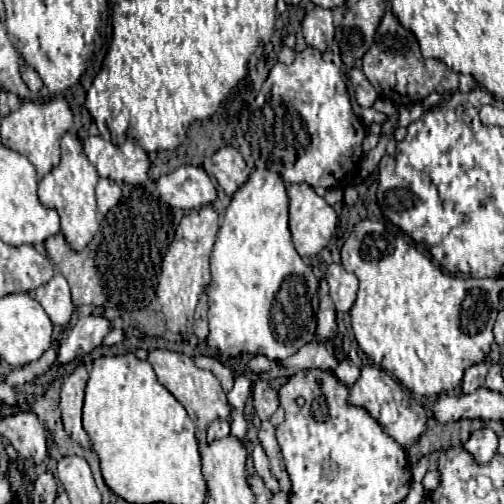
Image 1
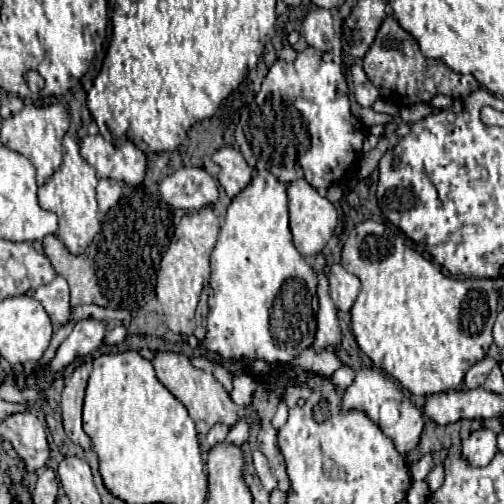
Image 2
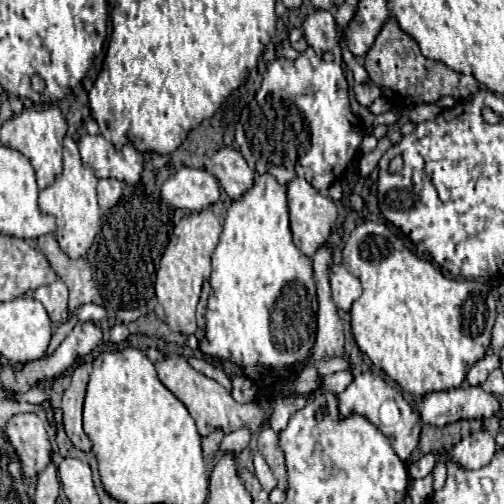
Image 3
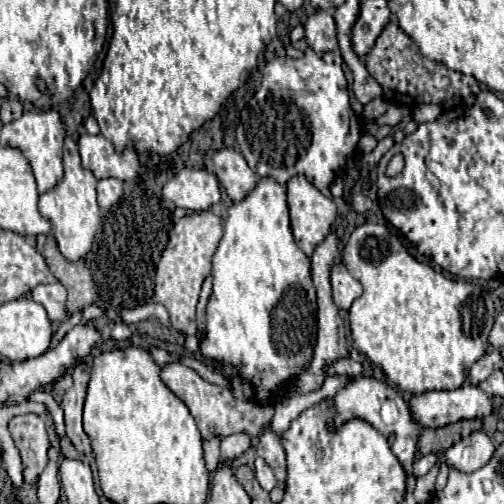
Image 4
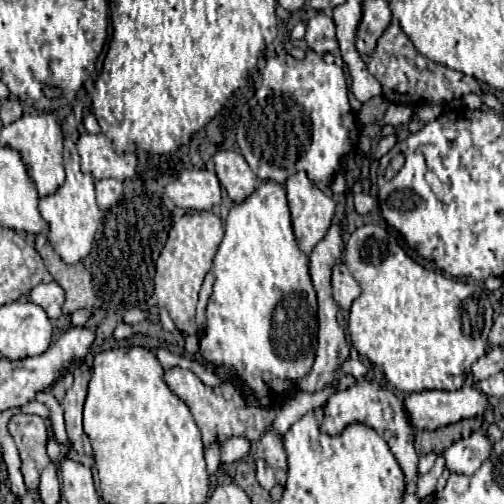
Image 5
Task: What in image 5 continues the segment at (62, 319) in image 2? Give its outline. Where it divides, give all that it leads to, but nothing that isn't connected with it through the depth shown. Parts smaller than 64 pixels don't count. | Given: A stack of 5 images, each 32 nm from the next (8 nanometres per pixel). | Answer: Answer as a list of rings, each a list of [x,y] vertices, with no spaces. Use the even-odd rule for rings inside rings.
[[[50,282],[50,284],[38,284],[32,292],[30,292],[30,300],[34,304],[40,304],[50,320],[58,320],[64,316],[62,306],[66,300],[66,292],[60,284]]]

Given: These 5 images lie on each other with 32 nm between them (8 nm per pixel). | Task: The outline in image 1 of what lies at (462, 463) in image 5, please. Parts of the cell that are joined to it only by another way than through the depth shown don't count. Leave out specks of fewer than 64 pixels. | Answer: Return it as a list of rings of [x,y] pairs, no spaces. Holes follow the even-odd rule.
[[[492,428],[476,430],[476,432],[470,436],[470,440],[464,444],[464,448],[468,448],[468,452],[472,452],[472,456],[476,458],[476,462],[486,464],[486,462],[496,454],[498,436],[494,434]]]

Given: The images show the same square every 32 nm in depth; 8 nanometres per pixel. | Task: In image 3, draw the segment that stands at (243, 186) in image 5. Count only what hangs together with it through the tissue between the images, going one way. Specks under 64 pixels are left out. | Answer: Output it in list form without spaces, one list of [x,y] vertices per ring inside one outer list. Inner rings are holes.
[[[226,146],[218,150],[212,156],[212,162],[214,162],[214,174],[218,182],[222,184],[222,188],[232,200],[240,198],[252,186],[254,170],[246,164],[246,160],[240,156],[236,148]]]

